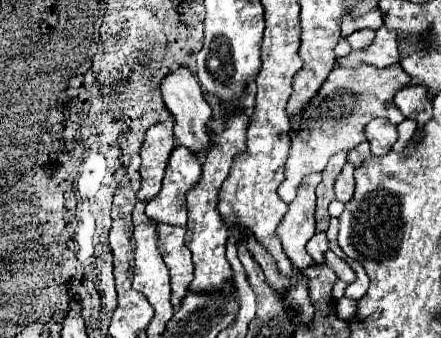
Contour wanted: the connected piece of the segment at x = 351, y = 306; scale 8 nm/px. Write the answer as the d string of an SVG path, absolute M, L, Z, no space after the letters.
M346 297L337 300L335 303L337 316L345 321L348 321L348 318L355 316L356 307L357 301Z

